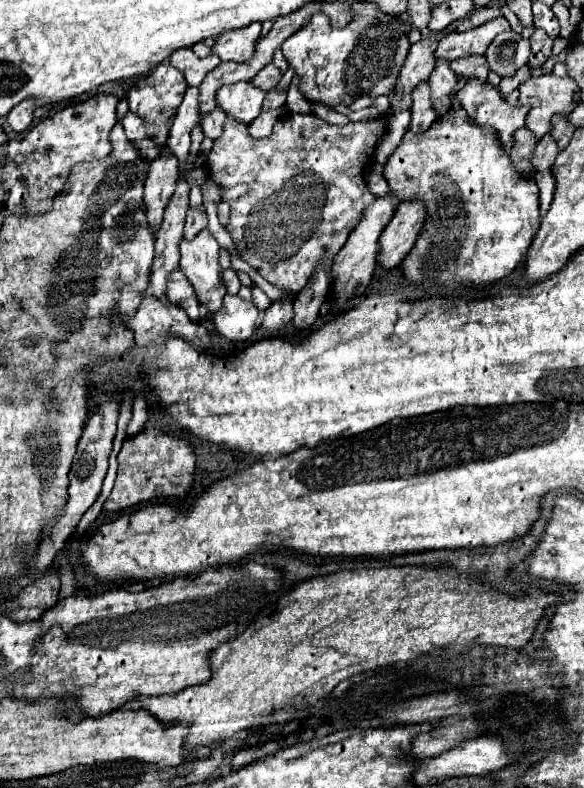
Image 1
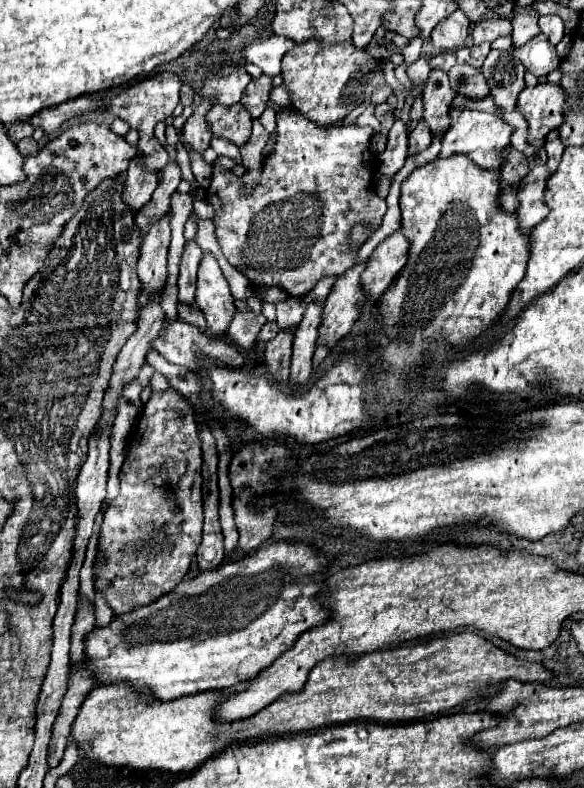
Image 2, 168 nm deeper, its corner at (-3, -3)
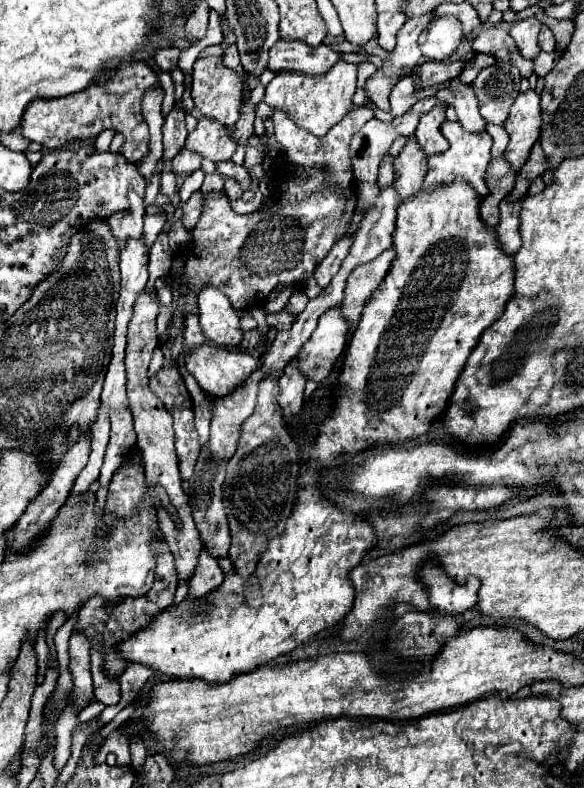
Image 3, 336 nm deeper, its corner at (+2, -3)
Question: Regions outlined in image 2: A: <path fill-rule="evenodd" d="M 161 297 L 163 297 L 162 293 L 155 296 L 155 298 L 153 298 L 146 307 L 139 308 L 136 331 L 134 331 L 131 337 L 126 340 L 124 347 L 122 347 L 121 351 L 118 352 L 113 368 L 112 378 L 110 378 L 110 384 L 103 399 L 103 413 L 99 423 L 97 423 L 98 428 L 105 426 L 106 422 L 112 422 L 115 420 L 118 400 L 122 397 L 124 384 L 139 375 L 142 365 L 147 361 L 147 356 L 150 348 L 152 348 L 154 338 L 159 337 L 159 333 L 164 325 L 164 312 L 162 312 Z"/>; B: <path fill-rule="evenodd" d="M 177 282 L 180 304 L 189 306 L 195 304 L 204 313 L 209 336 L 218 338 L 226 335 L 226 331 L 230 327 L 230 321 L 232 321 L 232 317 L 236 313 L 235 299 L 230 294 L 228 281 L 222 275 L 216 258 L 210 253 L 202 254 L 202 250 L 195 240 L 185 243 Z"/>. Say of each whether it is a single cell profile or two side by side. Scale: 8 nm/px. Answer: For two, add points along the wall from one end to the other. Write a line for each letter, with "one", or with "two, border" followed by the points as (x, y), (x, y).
A: one
B: two, border (203, 254), (196, 271), (195, 303)

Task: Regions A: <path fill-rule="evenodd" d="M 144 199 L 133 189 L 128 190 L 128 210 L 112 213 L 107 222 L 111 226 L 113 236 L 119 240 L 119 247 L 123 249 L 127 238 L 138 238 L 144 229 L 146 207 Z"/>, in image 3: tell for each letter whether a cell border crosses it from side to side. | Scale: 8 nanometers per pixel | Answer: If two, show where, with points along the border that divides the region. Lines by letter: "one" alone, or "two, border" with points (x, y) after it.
A: one

